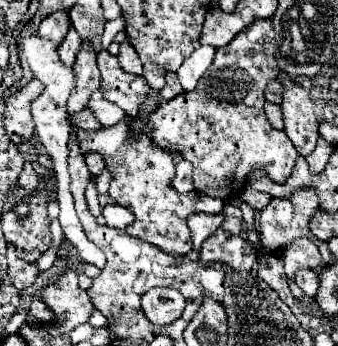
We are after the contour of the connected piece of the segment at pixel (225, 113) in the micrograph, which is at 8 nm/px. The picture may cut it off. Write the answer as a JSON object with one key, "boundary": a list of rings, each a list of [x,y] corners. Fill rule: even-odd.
{"boundary":[[[268,18],[254,20],[232,42],[216,50],[212,66],[198,80],[194,92],[184,92],[178,98],[164,100],[144,122],[130,122],[130,134],[144,134],[152,142],[166,142],[166,150],[178,152],[194,166],[196,192],[228,200],[238,194],[246,182],[246,174],[256,168],[266,168],[274,182],[282,184],[290,176],[298,152],[288,136],[274,130],[264,114],[264,88],[278,76],[274,58],[276,40]]]}

